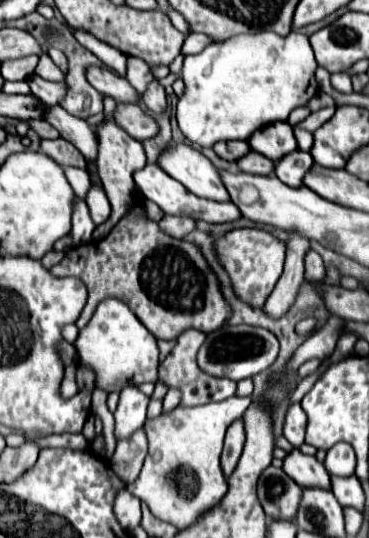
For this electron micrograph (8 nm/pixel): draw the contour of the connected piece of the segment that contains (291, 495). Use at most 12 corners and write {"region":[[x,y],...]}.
{"region":[[268,466],[258,498],[268,518],[298,510],[300,486]]}

